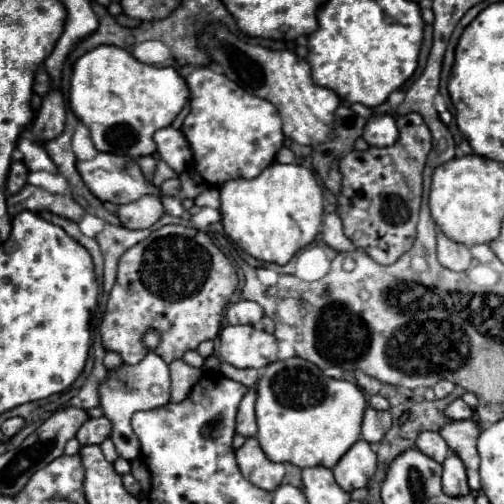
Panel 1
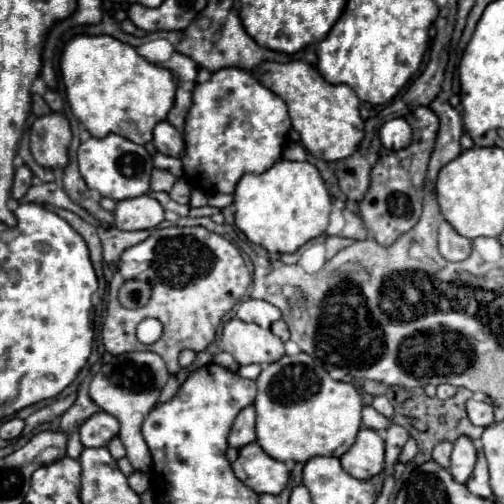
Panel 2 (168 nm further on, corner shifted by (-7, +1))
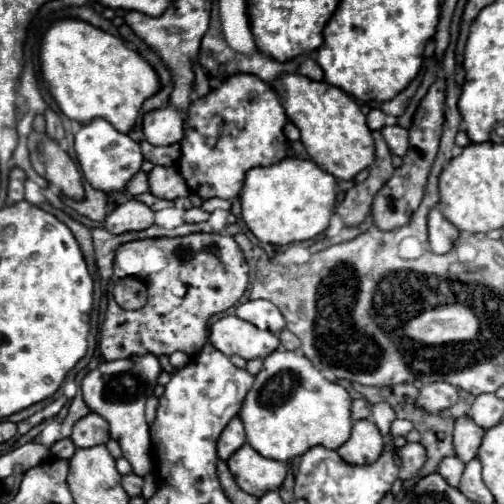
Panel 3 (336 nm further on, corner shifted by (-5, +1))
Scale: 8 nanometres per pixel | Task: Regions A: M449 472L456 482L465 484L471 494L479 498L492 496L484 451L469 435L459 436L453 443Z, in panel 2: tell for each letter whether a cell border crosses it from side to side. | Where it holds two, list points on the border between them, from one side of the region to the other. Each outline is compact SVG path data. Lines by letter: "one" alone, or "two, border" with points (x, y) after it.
A: two, border (479, 447), (475, 464), (465, 483)

